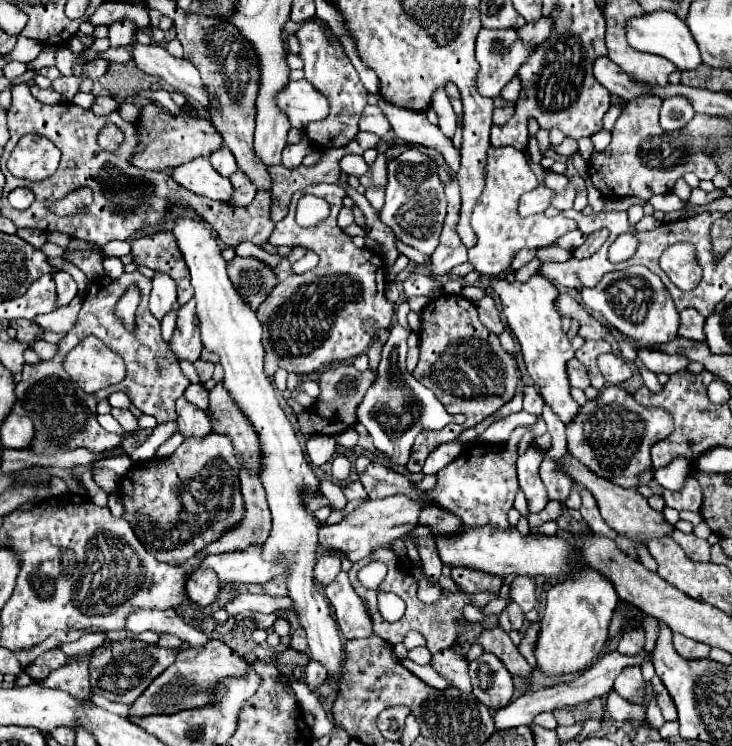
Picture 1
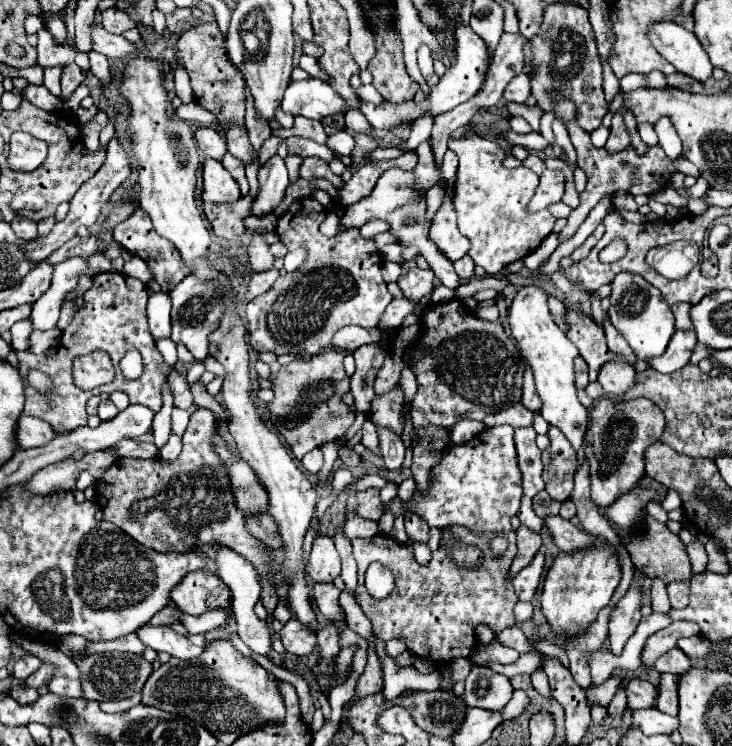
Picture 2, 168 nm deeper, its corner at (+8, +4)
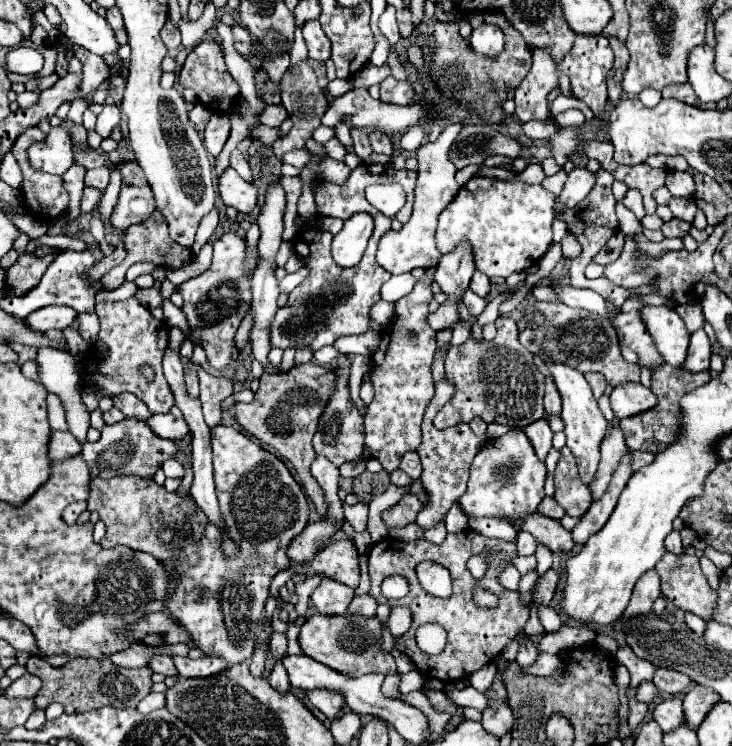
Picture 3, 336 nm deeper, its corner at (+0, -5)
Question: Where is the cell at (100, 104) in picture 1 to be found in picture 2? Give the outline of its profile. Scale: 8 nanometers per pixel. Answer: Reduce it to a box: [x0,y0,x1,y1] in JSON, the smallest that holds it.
[81,111,107,151]

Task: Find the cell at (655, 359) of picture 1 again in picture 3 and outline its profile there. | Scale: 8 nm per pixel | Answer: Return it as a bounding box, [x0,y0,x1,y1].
[683,330,711,374]

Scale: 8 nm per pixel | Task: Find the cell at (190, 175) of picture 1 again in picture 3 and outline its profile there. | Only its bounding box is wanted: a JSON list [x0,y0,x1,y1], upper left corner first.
[219,168,257,214]

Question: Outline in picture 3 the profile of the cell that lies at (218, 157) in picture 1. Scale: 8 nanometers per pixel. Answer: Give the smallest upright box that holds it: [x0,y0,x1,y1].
[205,114,229,158]

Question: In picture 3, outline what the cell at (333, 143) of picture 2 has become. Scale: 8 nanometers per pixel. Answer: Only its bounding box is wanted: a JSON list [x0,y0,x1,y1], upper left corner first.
[335,124,353,146]

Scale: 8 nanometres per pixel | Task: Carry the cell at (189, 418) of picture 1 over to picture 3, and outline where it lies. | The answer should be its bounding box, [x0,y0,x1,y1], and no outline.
[185,368,199,398]

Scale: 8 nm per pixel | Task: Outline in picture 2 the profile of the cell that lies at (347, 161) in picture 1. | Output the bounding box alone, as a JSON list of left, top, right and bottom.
[285,137,333,161]

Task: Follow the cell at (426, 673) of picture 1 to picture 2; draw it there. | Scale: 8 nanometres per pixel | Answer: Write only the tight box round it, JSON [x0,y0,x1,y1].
[449,659,471,681]

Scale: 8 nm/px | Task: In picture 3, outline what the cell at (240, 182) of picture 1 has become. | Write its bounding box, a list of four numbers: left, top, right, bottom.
[231,149,253,182]

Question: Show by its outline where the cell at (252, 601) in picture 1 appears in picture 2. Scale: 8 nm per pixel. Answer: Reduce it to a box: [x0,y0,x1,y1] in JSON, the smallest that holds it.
[177,609,227,635]

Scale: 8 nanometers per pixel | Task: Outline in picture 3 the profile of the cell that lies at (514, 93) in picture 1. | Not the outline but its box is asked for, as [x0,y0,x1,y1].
[515,48,557,122]

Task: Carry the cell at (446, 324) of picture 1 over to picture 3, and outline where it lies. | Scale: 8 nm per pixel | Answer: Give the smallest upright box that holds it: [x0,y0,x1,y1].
[433,316,545,428]

